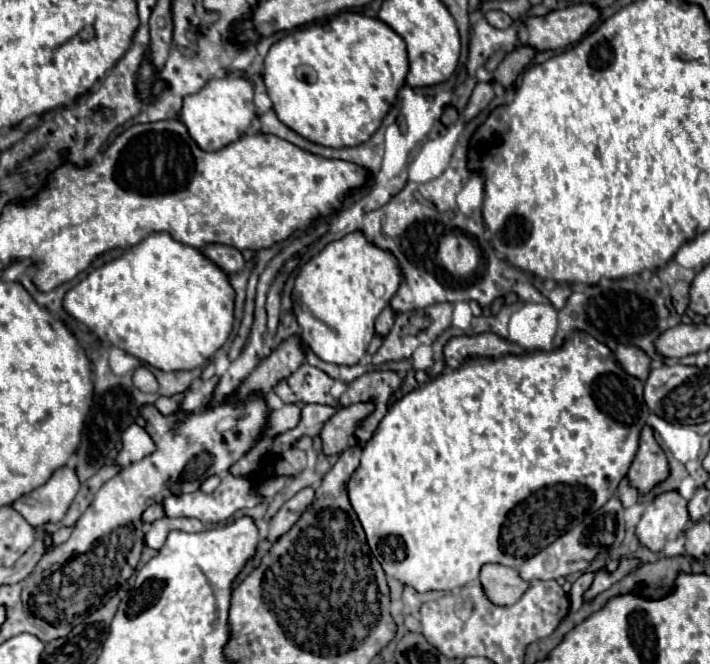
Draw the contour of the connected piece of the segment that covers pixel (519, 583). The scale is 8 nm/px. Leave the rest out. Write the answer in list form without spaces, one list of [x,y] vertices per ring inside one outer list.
[[[498,563],[484,565],[480,571],[480,581],[486,589],[488,599],[496,605],[514,605],[530,587],[528,581],[522,581],[522,577],[518,577],[516,569]]]

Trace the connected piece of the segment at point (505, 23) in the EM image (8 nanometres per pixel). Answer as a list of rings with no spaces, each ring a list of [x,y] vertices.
[[[488,11],[488,13],[486,13],[486,19],[488,19],[488,23],[490,23],[492,27],[496,27],[496,29],[508,29],[508,27],[512,25],[510,15],[506,15],[506,13],[502,13],[502,11]]]

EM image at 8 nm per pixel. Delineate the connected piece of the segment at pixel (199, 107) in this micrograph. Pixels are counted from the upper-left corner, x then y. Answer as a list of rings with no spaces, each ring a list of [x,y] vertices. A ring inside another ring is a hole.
[[[224,77],[210,79],[198,93],[188,95],[184,99],[180,121],[186,125],[190,137],[202,151],[218,151],[234,141],[250,127],[256,111],[254,111],[254,87],[244,77]]]

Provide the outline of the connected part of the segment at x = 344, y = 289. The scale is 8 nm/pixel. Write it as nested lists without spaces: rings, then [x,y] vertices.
[[[348,233],[338,241],[330,241],[318,255],[298,269],[294,281],[294,297],[302,307],[302,313],[296,313],[298,325],[302,329],[302,341],[322,359],[336,365],[356,365],[366,353],[368,343],[374,337],[374,321],[380,311],[390,303],[394,293],[402,285],[402,269],[398,269],[398,259],[378,245],[370,245],[362,233]]]

